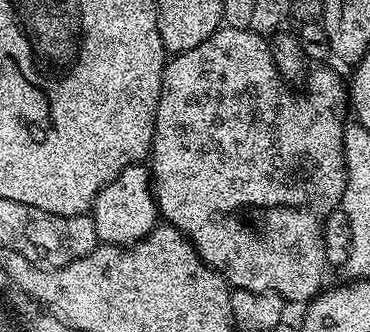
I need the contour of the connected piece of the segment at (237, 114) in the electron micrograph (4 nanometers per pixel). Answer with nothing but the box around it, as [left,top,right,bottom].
[150,26,348,306]

